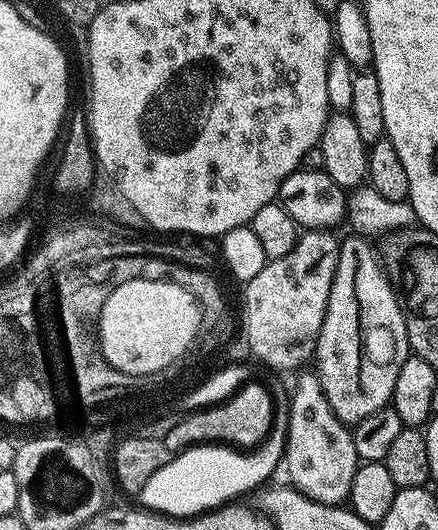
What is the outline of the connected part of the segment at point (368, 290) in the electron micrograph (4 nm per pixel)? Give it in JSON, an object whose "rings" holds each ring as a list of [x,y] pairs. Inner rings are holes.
{"rings":[[[350,235],[347,241],[339,244],[336,275],[332,279],[332,291],[328,295],[328,307],[316,350],[316,376],[322,384],[324,395],[334,414],[350,427],[357,425],[360,419],[368,419],[372,411],[387,408],[391,404],[397,375],[412,355],[406,334],[406,320],[402,308],[398,306],[398,294],[386,278],[375,246],[373,249],[370,245],[373,244],[361,235]]]}

